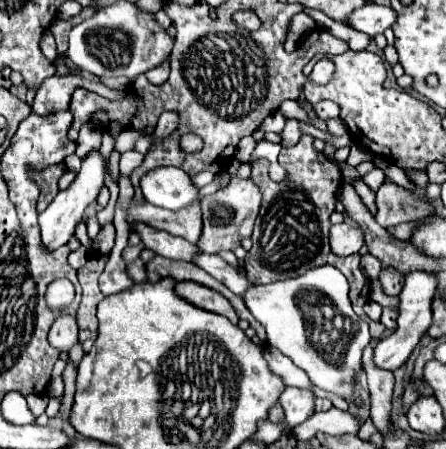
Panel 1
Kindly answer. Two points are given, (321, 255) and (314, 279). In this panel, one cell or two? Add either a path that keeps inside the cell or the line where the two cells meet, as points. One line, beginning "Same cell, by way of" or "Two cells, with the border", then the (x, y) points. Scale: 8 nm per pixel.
Two cells, with the border (260, 285), (296, 278), (313, 268), (333, 265), (348, 280), (350, 286), (350, 293), (348, 295), (351, 306), (357, 314)

